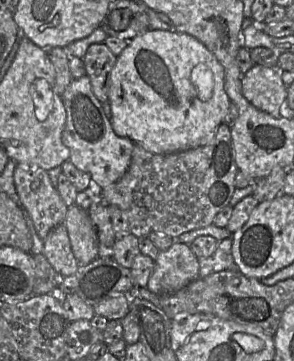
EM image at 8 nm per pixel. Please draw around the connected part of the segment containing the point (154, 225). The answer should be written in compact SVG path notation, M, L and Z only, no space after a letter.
M221 123L214 138L206 145L172 154L154 154L135 144L128 169L116 182L101 189L105 203L117 206L127 215L130 234L148 236L151 232L178 237L188 231L213 224L216 215L227 205L236 189L238 168L231 141L231 126Z

